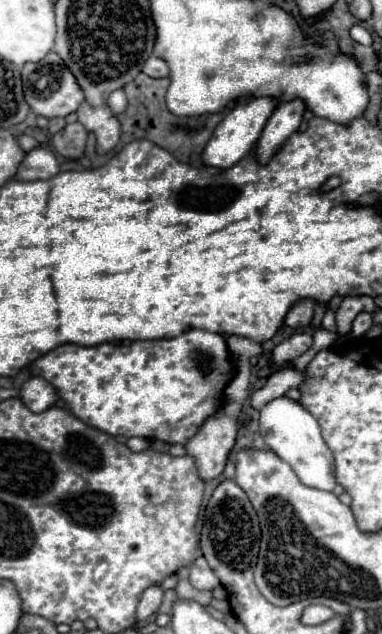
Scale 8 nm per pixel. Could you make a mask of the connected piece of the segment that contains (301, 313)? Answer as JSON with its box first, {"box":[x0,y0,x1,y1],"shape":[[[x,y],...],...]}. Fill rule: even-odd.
{"box":[284,299,314,329],"shape":[[[306,299],[306,301],[298,301],[286,315],[284,323],[292,329],[304,329],[312,323],[314,317],[314,301]]]}

